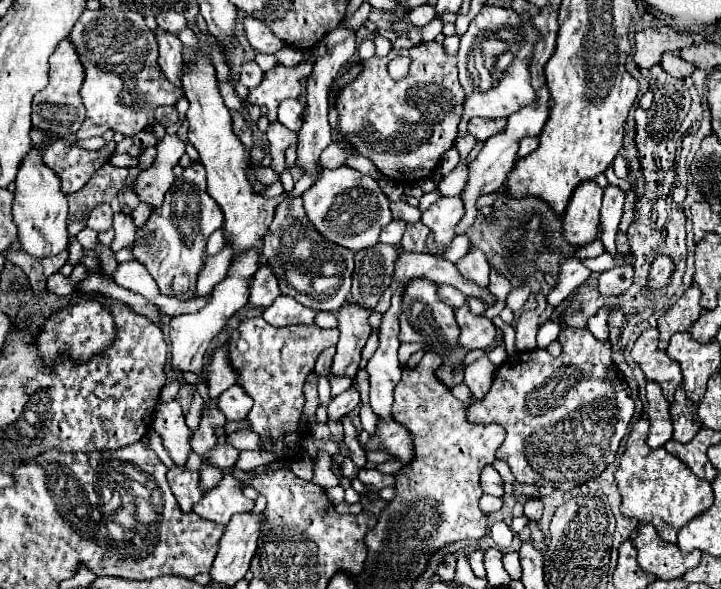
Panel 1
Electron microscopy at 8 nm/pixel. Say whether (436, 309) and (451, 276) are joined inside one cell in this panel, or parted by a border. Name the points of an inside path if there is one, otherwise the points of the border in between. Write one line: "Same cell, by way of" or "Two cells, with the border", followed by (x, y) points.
Two cells, with the border (404, 286), (407, 285), (409, 281), (412, 281), (413, 279), (419, 277), (430, 279), (431, 281), (434, 281), (438, 286)

